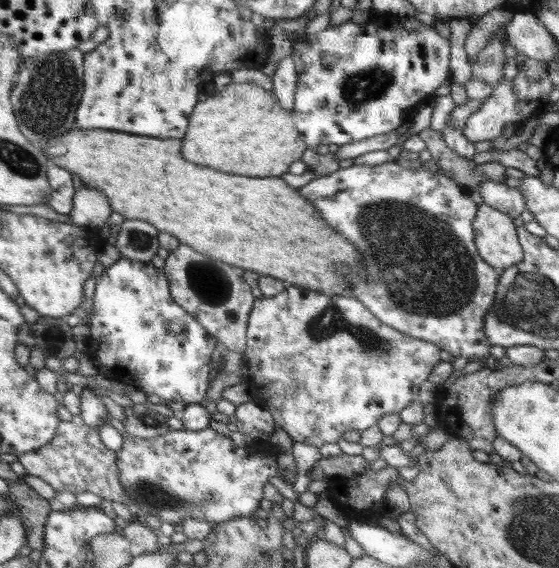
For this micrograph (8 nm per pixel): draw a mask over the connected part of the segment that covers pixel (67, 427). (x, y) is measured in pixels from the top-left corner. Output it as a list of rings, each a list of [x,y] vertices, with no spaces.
[[[79,415],[70,421],[61,421],[57,427],[57,437],[41,450],[17,455],[25,471],[40,477],[57,491],[82,493],[91,491],[104,500],[119,501],[133,507],[129,495],[120,482],[120,468],[117,467],[117,453],[105,447],[97,428],[87,424]]]

